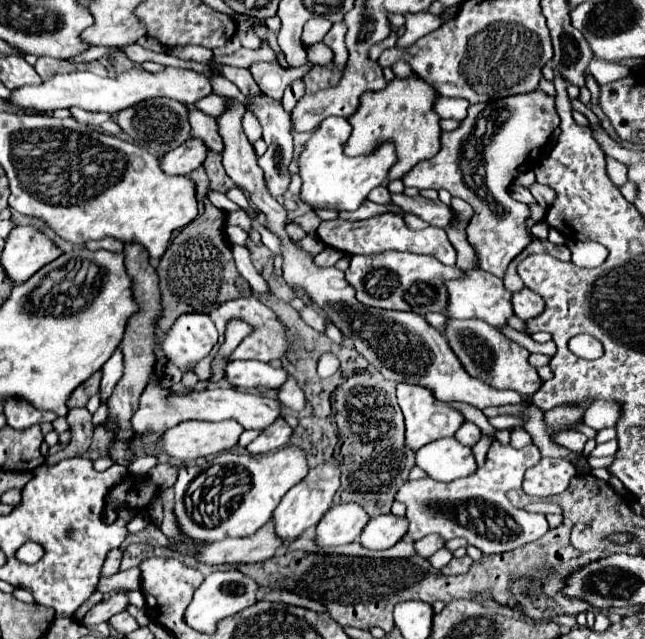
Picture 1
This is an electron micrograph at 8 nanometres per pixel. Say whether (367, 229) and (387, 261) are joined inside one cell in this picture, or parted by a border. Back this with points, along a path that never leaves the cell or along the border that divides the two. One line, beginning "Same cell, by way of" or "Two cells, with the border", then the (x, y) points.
Two cells, with the border (350, 256), (379, 254), (380, 252), (387, 251), (406, 251), (434, 257), (446, 266), (456, 265)

